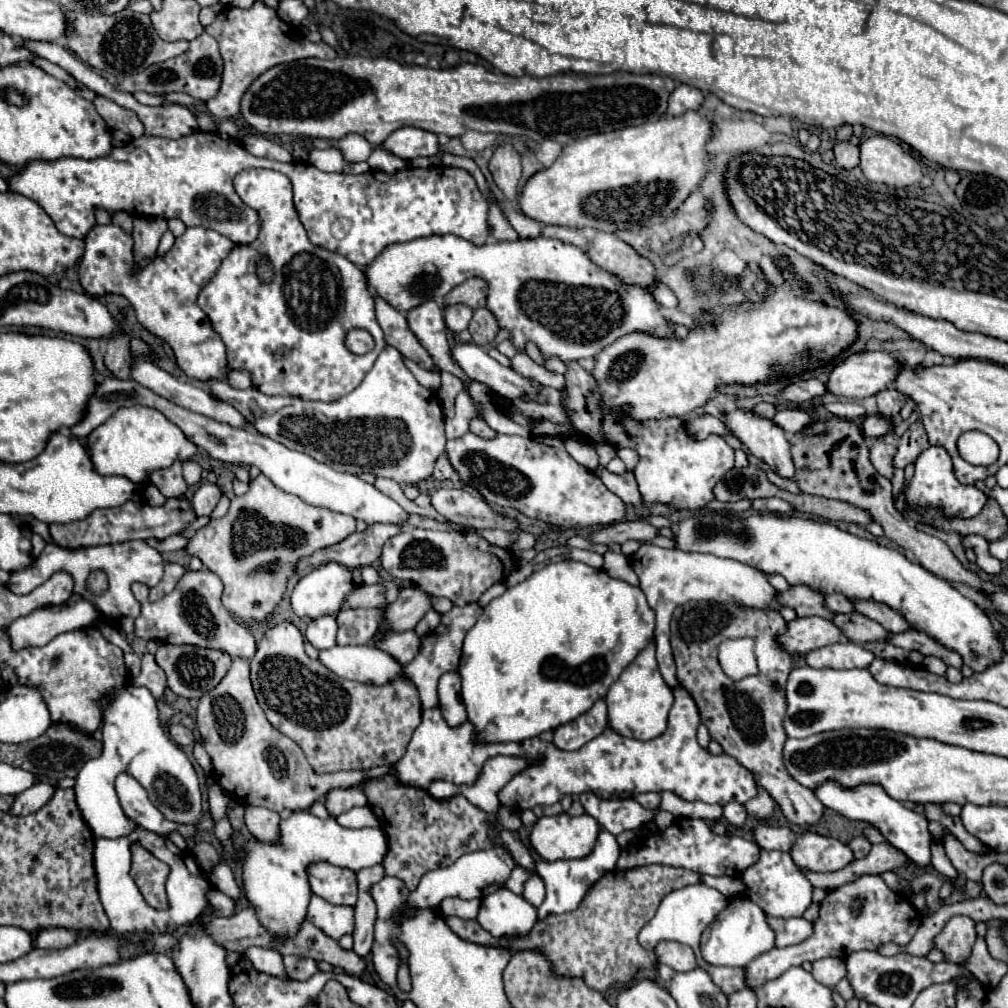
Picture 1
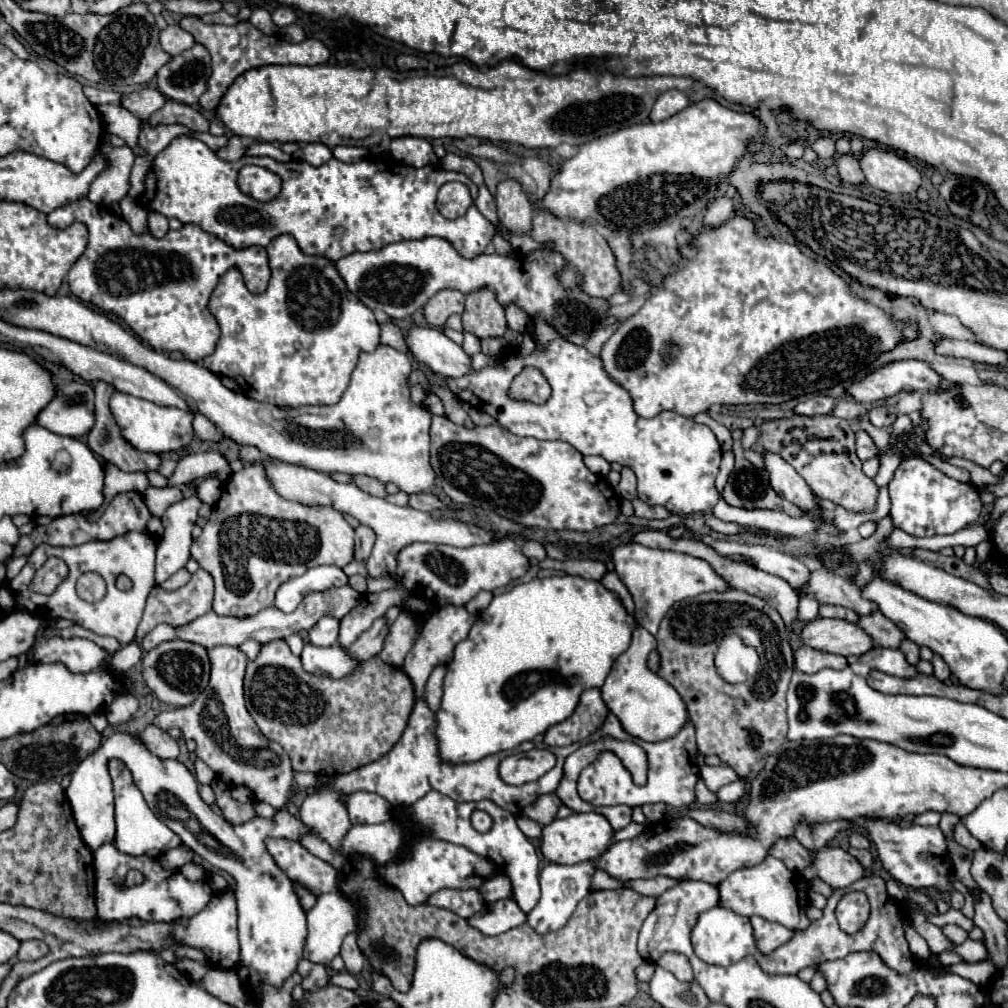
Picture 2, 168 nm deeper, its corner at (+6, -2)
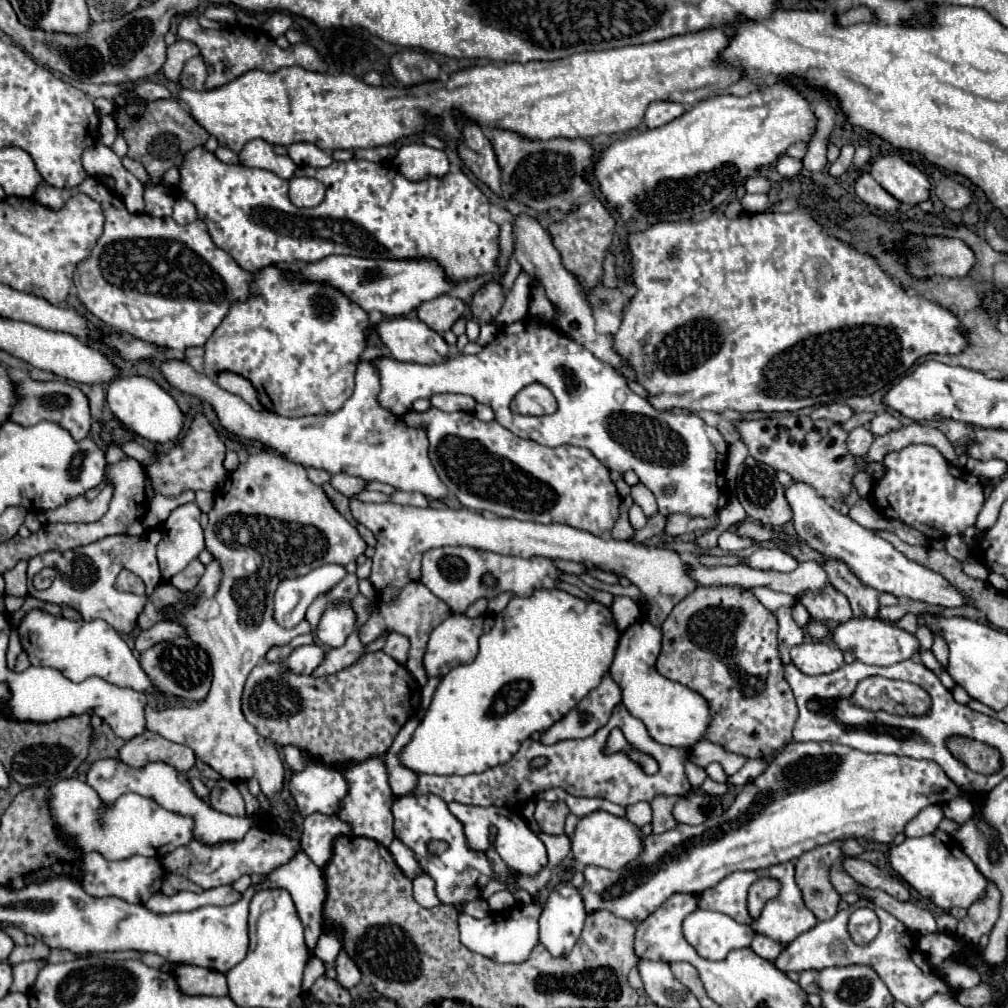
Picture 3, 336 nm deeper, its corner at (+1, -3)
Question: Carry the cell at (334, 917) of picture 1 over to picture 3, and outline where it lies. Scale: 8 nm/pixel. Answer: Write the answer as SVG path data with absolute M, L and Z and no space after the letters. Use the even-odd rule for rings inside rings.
M322 933L314 949L314 955L324 963L334 963L338 953L340 953L340 945L336 945L336 937L328 937L328 933Z

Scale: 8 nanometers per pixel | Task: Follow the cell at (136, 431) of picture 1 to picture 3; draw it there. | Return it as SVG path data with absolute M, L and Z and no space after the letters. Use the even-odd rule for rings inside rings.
M128 375L128 377L112 379L106 389L106 403L120 423L124 423L130 431L154 443L174 441L180 435L182 425L184 425L182 423L184 417L176 401L156 381L142 375Z

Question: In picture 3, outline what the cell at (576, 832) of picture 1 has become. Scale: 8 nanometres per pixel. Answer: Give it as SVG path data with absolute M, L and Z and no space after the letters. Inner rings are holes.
M596 811L596 813L590 813L588 817L582 817L572 837L572 853L578 863L598 865L610 871L622 869L624 865L640 857L642 851L644 851L644 841L642 841L640 827L632 825L626 817L616 817L606 811Z

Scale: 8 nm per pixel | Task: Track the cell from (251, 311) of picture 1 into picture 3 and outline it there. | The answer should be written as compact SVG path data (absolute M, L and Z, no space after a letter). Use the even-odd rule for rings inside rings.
M272 265L258 273L252 283L252 293L252 299L232 305L230 313L206 341L204 373L214 377L218 371L234 371L250 379L260 395L260 403L282 417L328 415L338 411L354 391L356 361L366 349L366 331L370 327L368 313L358 305L352 305L352 301L348 301L338 289L300 279L286 281L286 271Z

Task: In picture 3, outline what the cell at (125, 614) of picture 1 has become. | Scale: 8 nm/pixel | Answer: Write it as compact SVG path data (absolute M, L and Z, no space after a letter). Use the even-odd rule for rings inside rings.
M150 529L146 533L142 533L140 537L128 537L128 535L108 535L104 539L98 539L90 545L84 547L76 547L70 551L48 551L44 555L32 557L28 561L28 593L44 599L44 601L52 601L56 605L66 603L72 609L76 609L86 621L92 619L104 619L106 623L110 623L116 631L120 633L130 633L136 627L136 619L142 613L148 597L152 595L152 591L160 585L162 575L158 569L158 561L156 561L156 545L160 541L160 533ZM44 567L56 567L58 575L54 577L52 585L46 591L36 591L32 585L32 577L42 571ZM122 569L128 569L132 573L136 573L144 585L146 585L146 593L144 595L134 595L134 593L122 593L114 589L114 581L118 577L118 573ZM62 573L70 573L72 575L72 583L64 581L60 575Z

